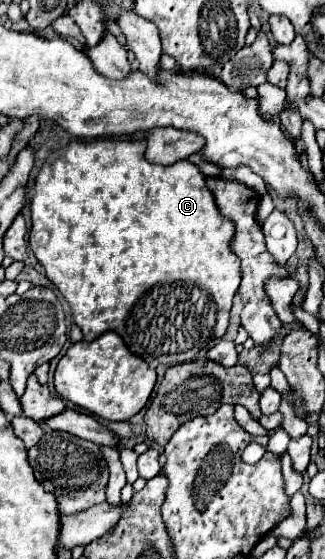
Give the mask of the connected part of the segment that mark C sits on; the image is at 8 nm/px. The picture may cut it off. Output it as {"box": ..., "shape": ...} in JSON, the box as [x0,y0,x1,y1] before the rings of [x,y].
{"box":[29,140,241,368],"shape":[[[95,140],[95,142],[71,142],[55,152],[51,152],[41,166],[37,178],[35,178],[35,194],[31,200],[31,230],[29,230],[29,246],[39,260],[39,264],[45,268],[45,276],[57,286],[57,290],[65,296],[65,300],[71,306],[73,318],[77,326],[83,330],[83,340],[91,342],[103,332],[117,332],[127,348],[143,358],[151,368],[157,368],[159,364],[181,364],[187,360],[197,358],[197,354],[207,348],[215,338],[221,338],[227,330],[229,322],[229,310],[233,296],[241,284],[241,270],[239,260],[231,250],[231,242],[235,236],[235,224],[227,220],[213,198],[213,192],[205,184],[205,176],[199,172],[195,164],[189,160],[179,160],[171,166],[151,164],[145,158],[145,140]]]}

